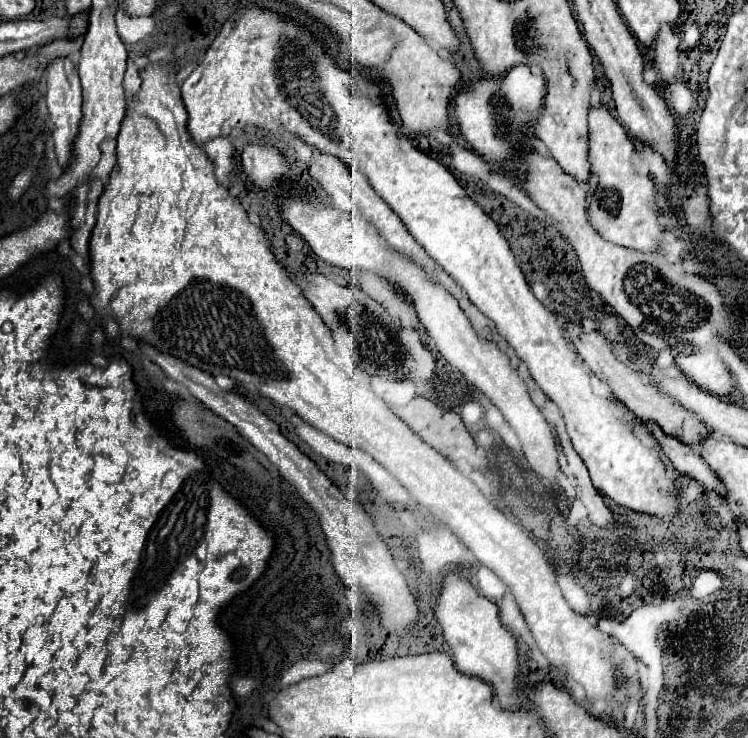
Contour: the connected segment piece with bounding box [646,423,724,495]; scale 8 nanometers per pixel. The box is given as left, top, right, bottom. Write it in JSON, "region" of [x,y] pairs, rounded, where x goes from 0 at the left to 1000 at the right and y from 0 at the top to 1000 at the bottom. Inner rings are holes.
{"region":[[[864,573],[869,589],[880,598],[880,603],[885,606],[885,611],[893,617],[893,622],[898,625],[901,636],[909,641],[909,644],[920,644],[952,663],[957,663],[963,671],[968,668],[965,663],[965,654],[957,649],[957,644],[952,641],[952,636],[941,627],[941,622],[925,611],[920,603],[909,600],[906,595],[901,592],[893,592],[890,587],[885,587],[885,581],[880,581],[880,576],[874,573]]]}

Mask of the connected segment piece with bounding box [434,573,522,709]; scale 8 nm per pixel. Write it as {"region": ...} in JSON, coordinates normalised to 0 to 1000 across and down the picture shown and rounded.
{"region":[[[599,776],[594,793],[586,801],[580,831],[591,850],[594,866],[602,874],[612,909],[631,917],[644,917],[647,923],[658,925],[663,936],[663,947],[668,950],[671,958],[684,961],[695,955],[698,944],[690,920],[693,915],[690,869],[684,858],[676,855],[676,850],[668,844],[666,822],[650,809],[642,809],[636,798],[628,793],[628,787],[618,785],[610,776]]]}

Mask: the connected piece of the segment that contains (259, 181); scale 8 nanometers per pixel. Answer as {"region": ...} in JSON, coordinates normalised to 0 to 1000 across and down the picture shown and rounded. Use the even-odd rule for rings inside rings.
{"region":[[[334,194],[324,207],[324,224],[329,237],[348,256],[364,256],[372,243],[385,234],[385,221],[369,199]]]}

